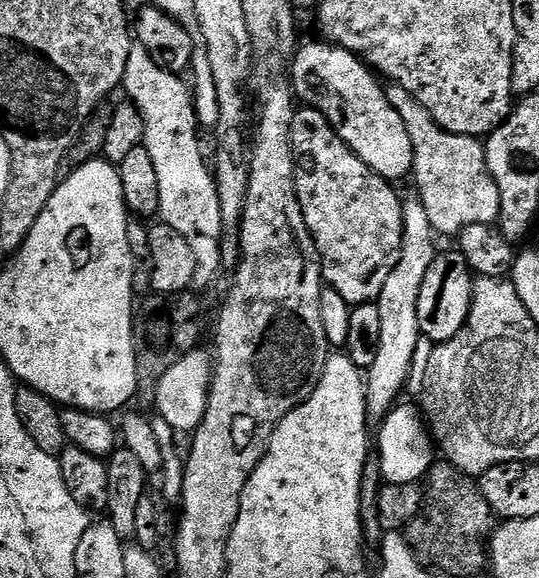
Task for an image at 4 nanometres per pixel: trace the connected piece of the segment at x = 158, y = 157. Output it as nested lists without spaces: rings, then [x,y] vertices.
[[[133,43],[130,48],[125,74],[122,77],[122,90],[125,91],[131,105],[141,114],[143,125],[143,145],[148,156],[152,156],[152,164],[156,164],[156,180],[158,181],[159,206],[157,213],[167,226],[176,228],[184,240],[188,240],[188,248],[192,248],[192,256],[196,258],[193,285],[206,286],[214,278],[218,269],[223,269],[222,261],[222,217],[220,216],[220,196],[214,183],[211,167],[202,159],[202,150],[194,143],[194,130],[199,129],[198,117],[194,111],[194,95],[191,87],[182,83],[177,74],[168,72],[156,64],[148,56],[147,50],[140,44]]]

